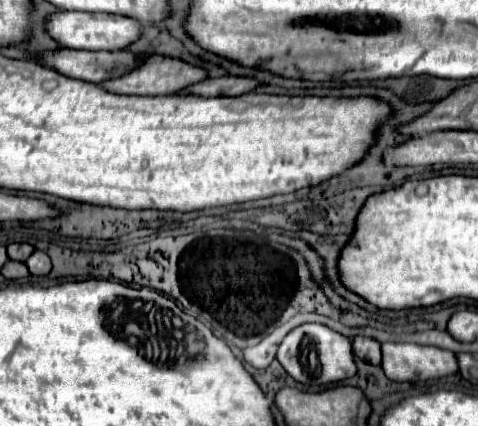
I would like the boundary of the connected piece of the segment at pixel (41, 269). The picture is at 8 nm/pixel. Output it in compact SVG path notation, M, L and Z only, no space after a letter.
M35 251L35 253L25 261L25 265L29 267L29 271L31 271L33 275L47 275L47 273L51 271L51 259L49 259L49 255L43 253L43 251Z

